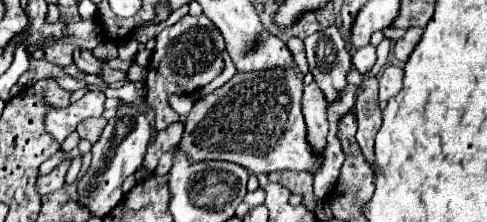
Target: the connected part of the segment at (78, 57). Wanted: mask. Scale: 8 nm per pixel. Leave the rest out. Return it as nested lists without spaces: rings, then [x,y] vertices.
[[[77,48],[77,50],[73,52],[73,62],[75,62],[75,66],[77,66],[79,70],[83,70],[83,72],[87,72],[87,74],[99,74],[99,70],[101,70],[101,64],[99,64],[99,60],[91,54],[91,50]]]

